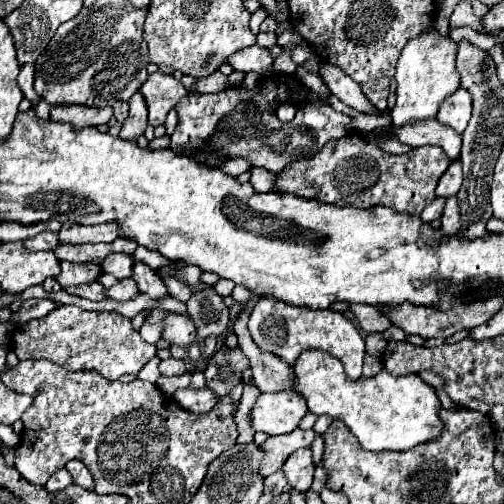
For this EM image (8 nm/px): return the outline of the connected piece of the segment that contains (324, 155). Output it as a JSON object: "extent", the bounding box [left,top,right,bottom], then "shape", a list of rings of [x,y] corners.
{"extent":[275,133,449,215],"shape":[[[347,133],[341,139],[329,141],[319,153],[307,159],[289,163],[275,175],[277,193],[317,199],[337,207],[391,207],[397,213],[421,215],[435,199],[439,177],[447,171],[449,159],[439,147],[417,147],[403,155],[391,155],[377,145],[365,141],[359,133]]]}

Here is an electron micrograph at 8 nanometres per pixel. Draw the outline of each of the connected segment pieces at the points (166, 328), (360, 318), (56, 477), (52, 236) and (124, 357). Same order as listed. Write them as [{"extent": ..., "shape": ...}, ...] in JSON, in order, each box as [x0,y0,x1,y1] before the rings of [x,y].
[{"extent":[161,311,195,347],"shape":[[[163,311],[163,331],[161,337],[169,341],[171,347],[189,347],[195,341],[195,323],[189,315],[179,315],[171,311]]]},{"extent":[349,304,391,333],"shape":[[[352,304],[349,305],[349,311],[353,313],[353,317],[365,333],[382,333],[391,327],[391,321],[371,305]]]},{"extent":[45,469,71,491],"shape":[[[59,469],[59,473],[53,473],[51,479],[45,483],[45,489],[47,491],[61,491],[61,489],[67,489],[71,485],[71,475],[67,473],[67,469]]]},{"extent":[23,231,57,251],"shape":[[[43,231],[23,243],[23,247],[33,249],[33,251],[53,251],[57,247],[57,233],[53,231]]]},{"extent":[13,305,157,381],"shape":[[[57,305],[45,317],[17,325],[13,331],[13,351],[19,359],[47,359],[67,371],[89,369],[107,381],[115,381],[123,373],[137,375],[157,353],[155,345],[147,345],[139,331],[131,327],[131,319],[105,311],[85,311],[75,305]]]}]

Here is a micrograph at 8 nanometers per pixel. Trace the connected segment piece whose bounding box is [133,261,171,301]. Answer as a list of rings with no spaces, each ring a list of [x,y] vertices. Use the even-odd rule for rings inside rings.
[[[133,261],[133,279],[137,281],[139,289],[143,289],[143,293],[149,293],[149,297],[155,301],[171,297],[165,281],[149,265],[141,261]]]

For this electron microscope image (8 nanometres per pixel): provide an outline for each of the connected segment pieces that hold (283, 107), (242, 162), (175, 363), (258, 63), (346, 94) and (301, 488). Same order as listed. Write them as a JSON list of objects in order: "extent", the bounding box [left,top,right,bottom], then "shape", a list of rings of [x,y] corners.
[{"extent":[276,104,296,123],"shape":[[[281,104],[276,110],[276,115],[280,121],[283,121],[283,123],[289,123],[289,121],[292,121],[295,117],[296,112],[296,105]]]},{"extent":[219,157,252,178],"shape":[[[237,157],[225,161],[219,166],[219,169],[236,178],[240,174],[247,172],[251,167],[252,165],[246,159],[243,159],[243,157]]]},{"extent":[159,357,187,375],"shape":[[[169,357],[159,363],[159,371],[161,371],[161,375],[183,375],[183,373],[187,373],[187,363],[181,359]]]},{"extent":[225,45,273,73],"shape":[[[251,45],[247,49],[235,51],[225,63],[229,63],[235,71],[261,73],[261,71],[265,71],[265,69],[269,69],[273,65],[273,59],[269,55],[269,49],[263,49],[259,45]]]},{"extent":[321,65,389,115],"shape":[[[321,65],[321,79],[325,81],[327,89],[345,105],[353,107],[359,113],[367,115],[389,115],[389,111],[379,111],[371,105],[371,101],[363,95],[363,87],[357,85],[351,77],[347,77],[341,69],[333,69],[333,65]]]},{"extent":[283,449,315,495],"shape":[[[297,449],[295,453],[289,455],[289,459],[283,465],[287,483],[301,495],[307,493],[307,489],[313,481],[313,471],[315,471],[315,467],[313,467],[313,459],[311,459],[311,449]]]}]

